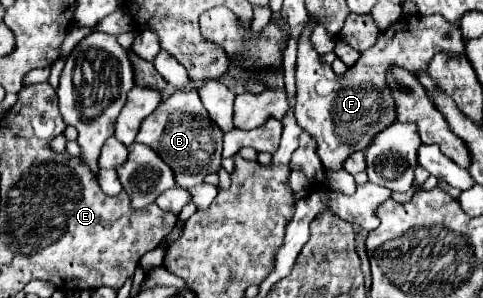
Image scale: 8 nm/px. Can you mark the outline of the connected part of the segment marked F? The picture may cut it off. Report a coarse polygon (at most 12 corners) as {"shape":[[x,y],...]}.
{"shape":[[401,18],[343,74],[299,38],[299,126],[325,172],[397,122],[387,70],[465,54],[459,26]]}

